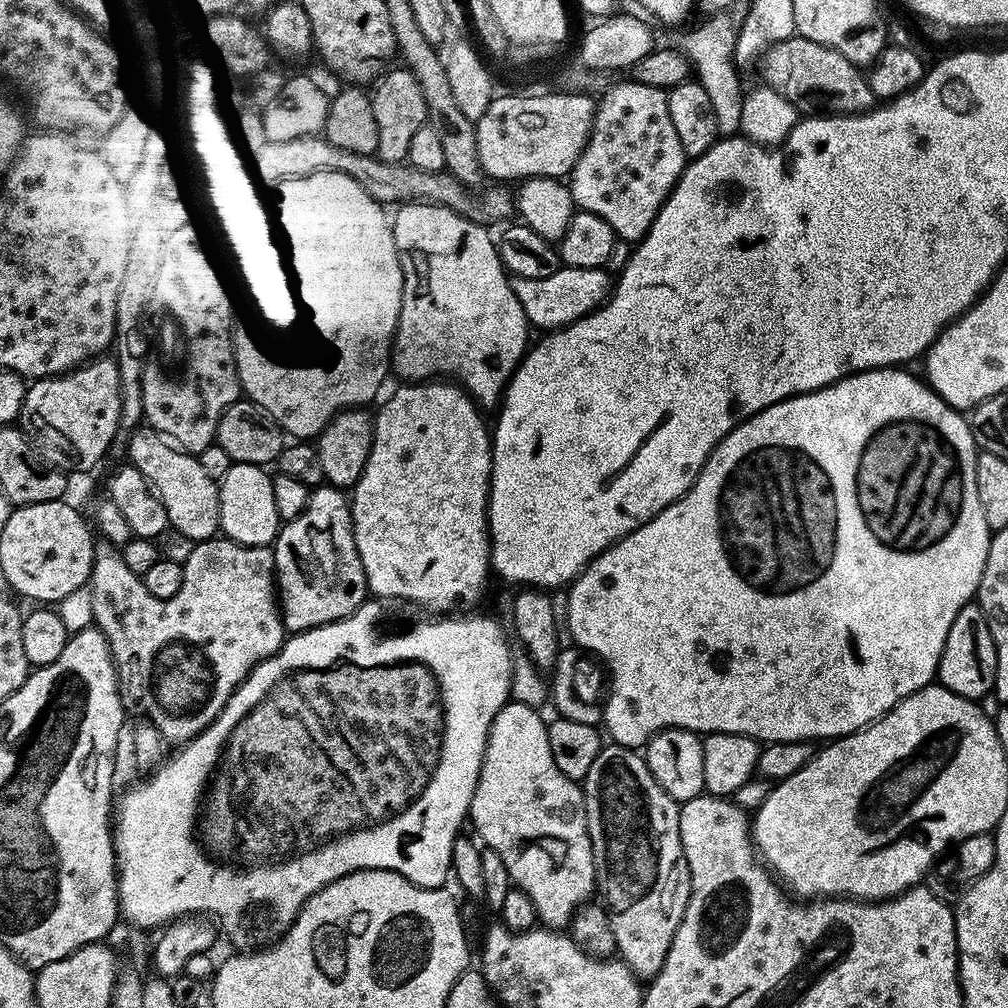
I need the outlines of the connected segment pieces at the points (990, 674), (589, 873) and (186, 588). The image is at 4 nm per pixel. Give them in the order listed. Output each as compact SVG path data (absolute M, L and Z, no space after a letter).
M970 602L954 618L950 634L946 634L946 646L940 659L939 683L954 694L967 700L983 701L983 696L993 691L996 686L996 647L990 634L990 626L975 603Z
M517 700L504 704L498 710L488 731L484 761L472 795L470 824L476 827L475 835L481 841L484 839L483 843L502 858L513 885L530 898L537 921L545 928L564 930L571 925L576 912L593 899L592 891L595 893L598 888L596 867L581 785L566 778L566 774L554 766L548 724L540 715L537 709Z
M213 538L211 540L201 540L196 543L190 558L184 563L184 577L182 578L182 590L174 594L174 598L154 598L150 590L146 590L143 579L136 575L134 571L126 566L121 553L112 546L102 546L96 548L96 556L92 560L92 574L90 577L90 589L92 588L92 616L95 627L100 629L101 634L106 638L110 646L112 661L116 663L116 680L120 683L120 701L125 709L137 708L139 715L143 719L151 722L160 732L162 741L183 746L192 737L197 736L205 726L215 720L226 706L228 699L232 697L232 691L239 686L240 681L251 672L255 664L260 664L266 658L270 658L280 649L286 639L286 629L282 619L282 613L278 603L278 589L276 587L275 570L276 563L272 557L273 549L265 546L246 546L245 544L235 544L227 538Z

